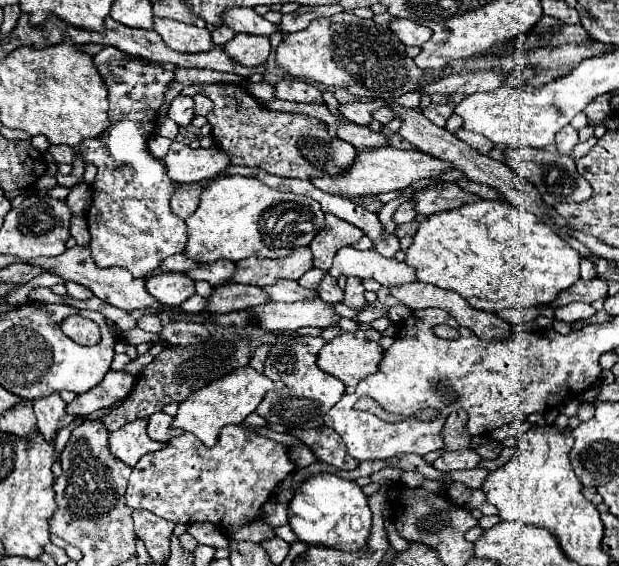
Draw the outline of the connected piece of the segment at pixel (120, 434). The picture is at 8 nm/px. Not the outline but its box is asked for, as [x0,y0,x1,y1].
[109,419,165,467]

